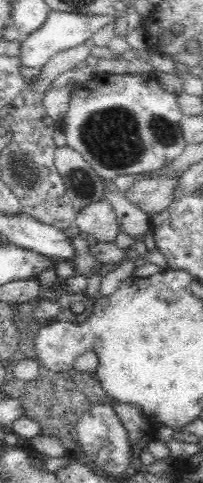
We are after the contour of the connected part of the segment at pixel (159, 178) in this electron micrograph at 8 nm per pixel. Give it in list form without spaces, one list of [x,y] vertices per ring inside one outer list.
[[[155,173],[136,181],[124,195],[145,213],[160,212],[172,202],[178,179],[178,173]]]

